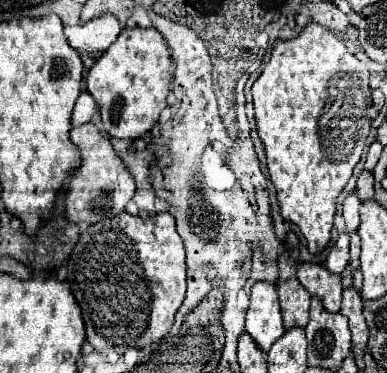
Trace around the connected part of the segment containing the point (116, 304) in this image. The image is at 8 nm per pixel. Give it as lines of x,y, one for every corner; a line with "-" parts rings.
124,211
118,217
90,225
80,235
70,255
68,281
86,321
88,343
92,343
96,351
106,353
120,347
140,349
144,345
160,341
172,329
174,315
186,295
184,245
180,235
176,233
174,217
170,213
156,213
142,219

